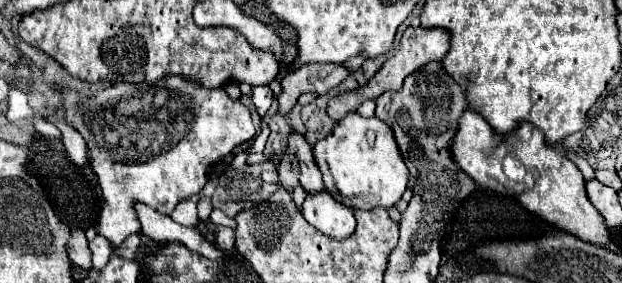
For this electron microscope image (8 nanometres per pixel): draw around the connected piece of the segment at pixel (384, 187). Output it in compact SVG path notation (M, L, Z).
M358 111L346 113L314 147L314 161L322 173L326 191L338 199L338 203L352 209L390 209L400 201L408 187L408 169L400 157L394 133L378 117L362 117Z

